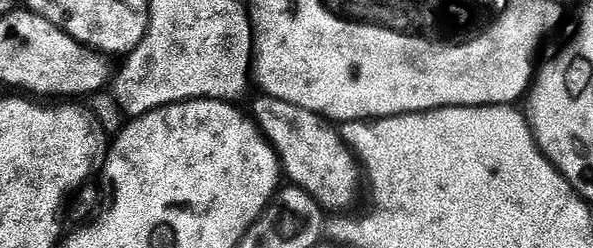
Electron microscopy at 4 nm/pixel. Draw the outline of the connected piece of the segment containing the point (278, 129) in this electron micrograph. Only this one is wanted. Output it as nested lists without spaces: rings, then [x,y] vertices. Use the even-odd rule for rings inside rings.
[[[261,97],[254,103],[253,118],[259,131],[278,154],[281,170],[293,186],[306,191],[319,207],[330,213],[342,213],[354,203],[358,195],[360,164],[353,151],[342,139],[339,128],[331,125],[321,115],[283,99]]]

